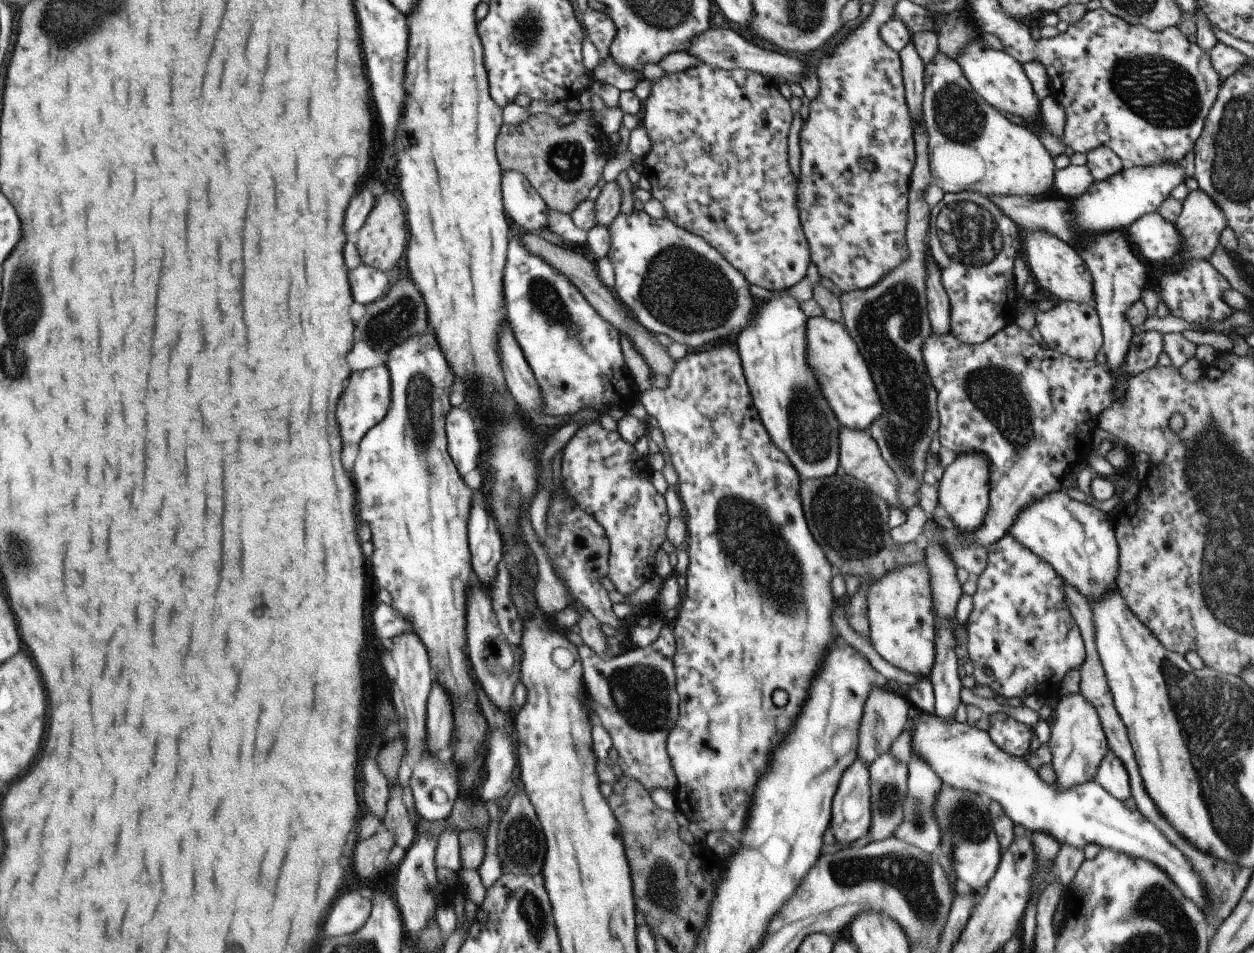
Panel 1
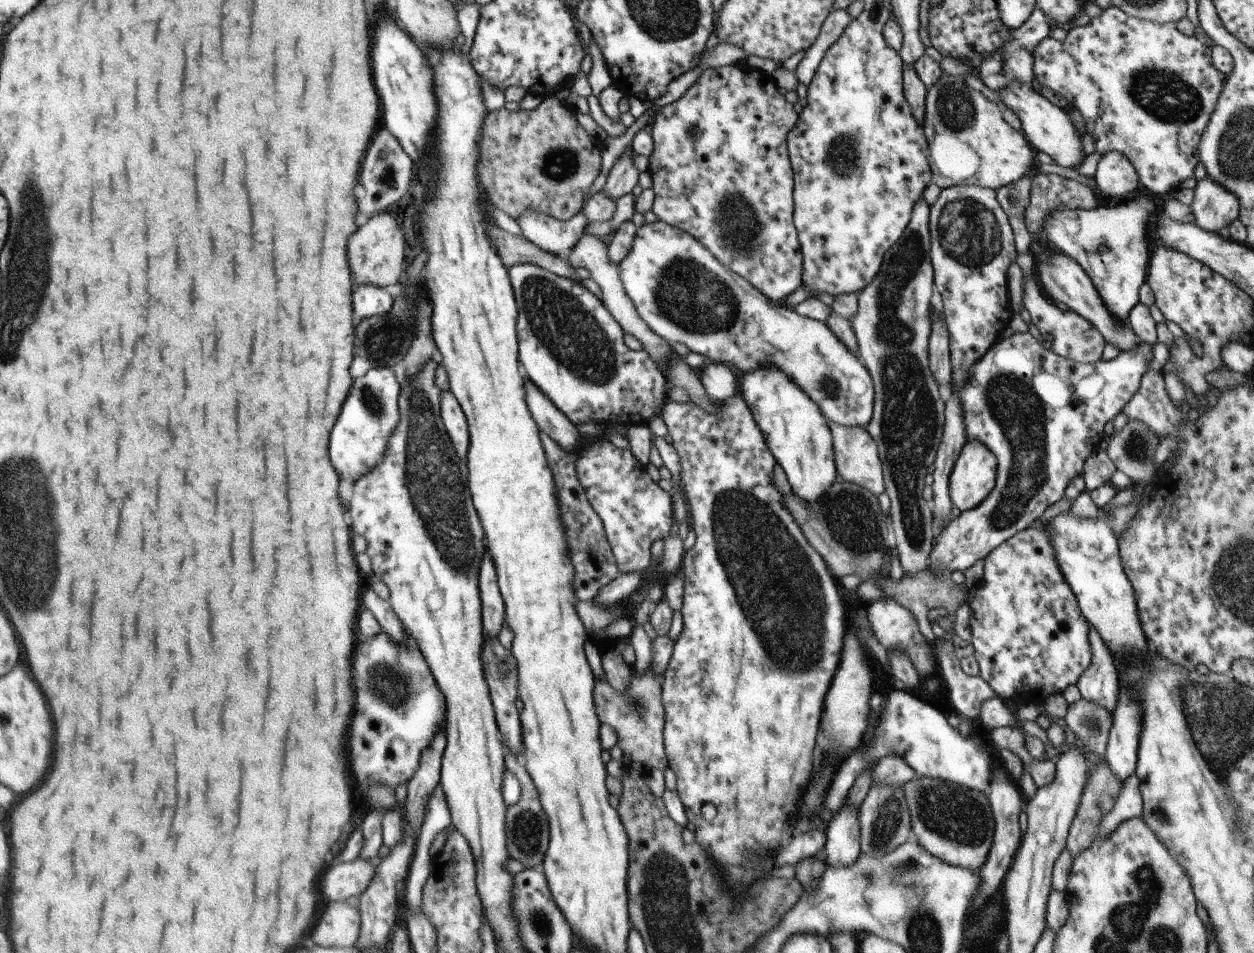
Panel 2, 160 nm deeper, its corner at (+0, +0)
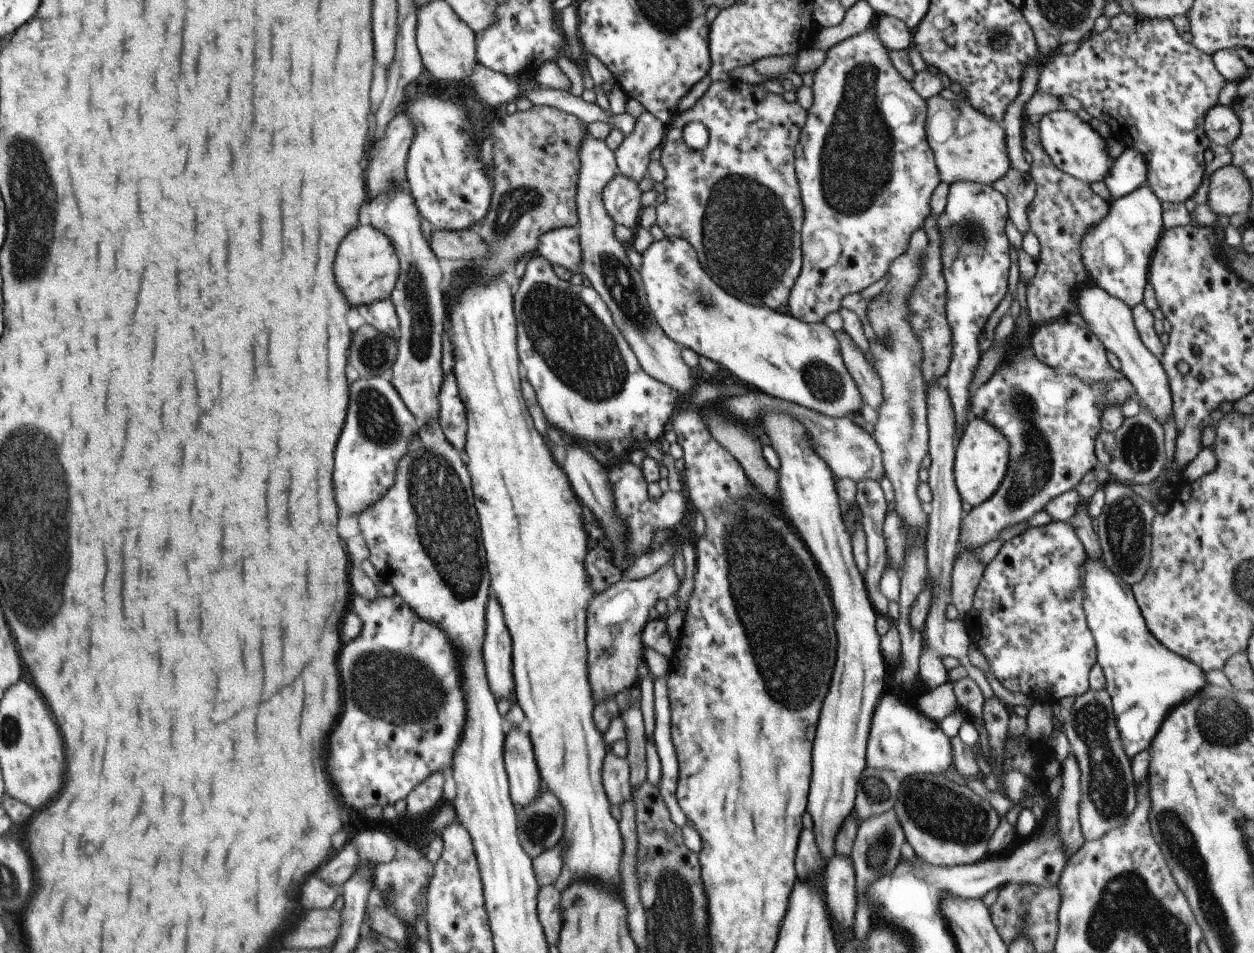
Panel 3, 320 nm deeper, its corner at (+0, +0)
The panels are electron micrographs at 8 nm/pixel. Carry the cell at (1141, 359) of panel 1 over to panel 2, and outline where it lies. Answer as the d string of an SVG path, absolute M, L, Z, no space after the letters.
M1027 331L1026 333L1013 333L1009 338L997 339L987 352L975 363L973 363L966 373L966 381L956 391L956 395L960 398L962 404L962 415L964 420L964 431L966 432L966 441L976 440L991 451L996 458L996 479L991 492L972 509L961 511L958 516L948 522L944 529L935 535L934 545L928 556L928 570L934 575L943 575L955 570L963 572L965 568L973 566L977 560L984 559L991 550L999 546L1004 540L1013 536L1016 532L1026 529L1031 525L1035 525L1040 514L1051 504L1055 504L1057 500L1063 497L1065 487L1075 476L1080 476L1082 464L1087 456L1098 449L1100 440L1104 433L1104 426L1111 422L1112 418L1131 400L1135 391L1139 388L1141 377L1146 373L1148 368L1153 367L1154 362L1151 354L1151 345L1143 343L1139 340L1134 349L1129 352L1119 353L1114 359L1108 361L1097 361L1093 364L1076 363L1065 357L1057 356L1053 351L1046 349L1038 340L1033 338Z

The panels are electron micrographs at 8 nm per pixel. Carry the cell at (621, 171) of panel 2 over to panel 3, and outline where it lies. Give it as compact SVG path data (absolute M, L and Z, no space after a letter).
M643 112L635 119L634 127L627 136L623 137L621 144L614 150L617 173L632 178L634 182L646 174L647 163L650 161L650 152L661 145L664 139L665 126L651 113Z

